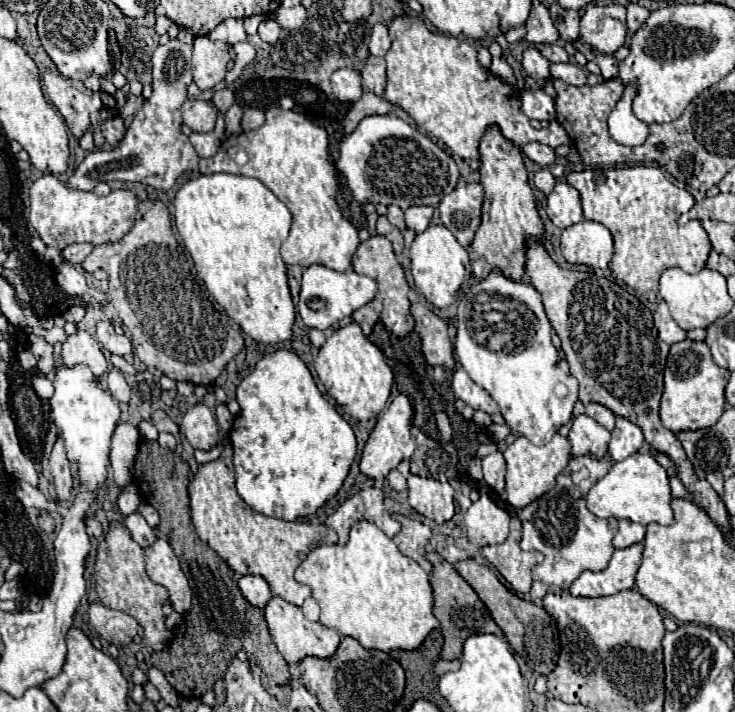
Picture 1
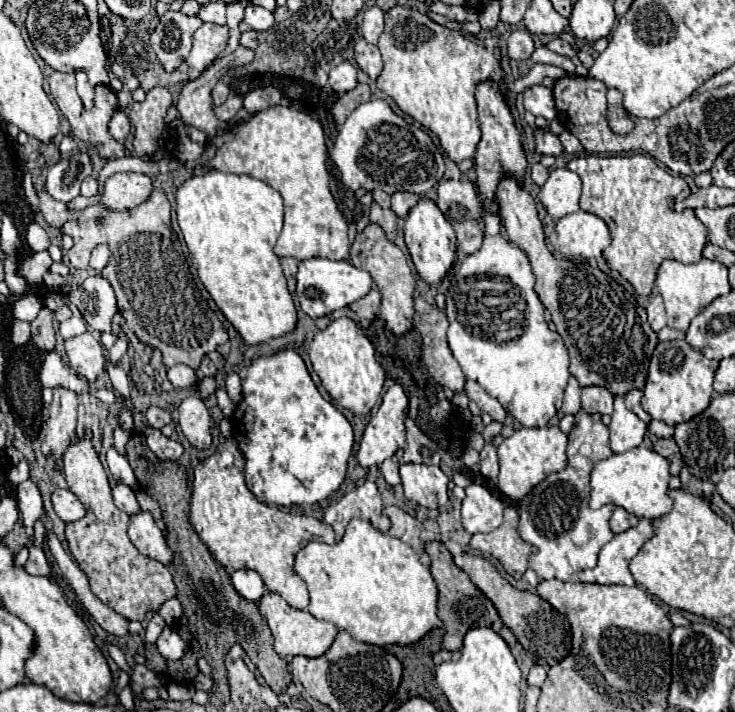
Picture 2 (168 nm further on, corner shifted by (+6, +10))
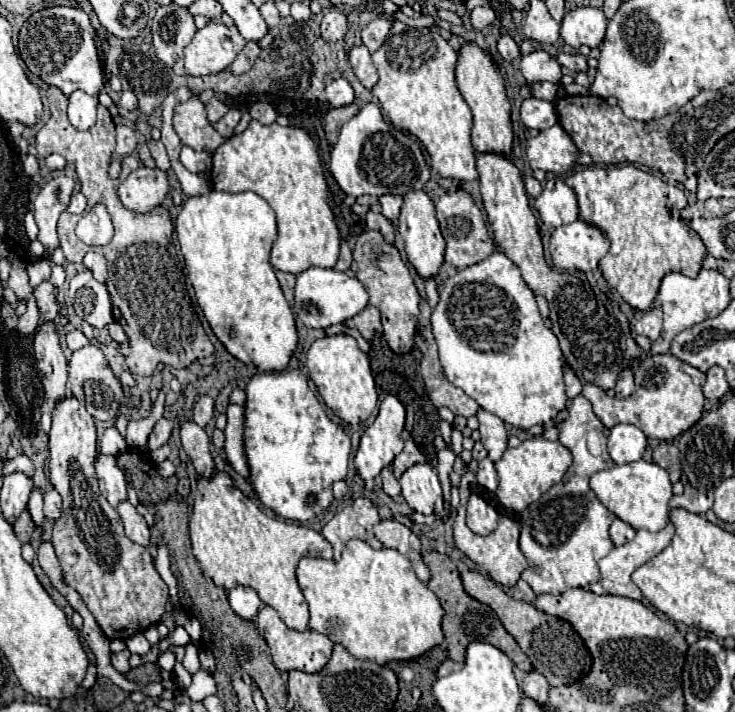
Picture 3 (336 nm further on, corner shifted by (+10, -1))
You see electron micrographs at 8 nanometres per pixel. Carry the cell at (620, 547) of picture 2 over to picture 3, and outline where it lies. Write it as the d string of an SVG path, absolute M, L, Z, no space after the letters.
M668 523L662 531L646 531L646 529L638 529L636 531L636 537L620 547L614 547L604 559L598 561L598 567L600 567L600 581L596 585L590 585L590 589L598 595L622 595L622 597L630 597L630 599L642 599L642 591L632 583L632 573L644 565L648 559L652 559L654 555L658 555L670 541L672 541L672 535L674 535L674 525Z

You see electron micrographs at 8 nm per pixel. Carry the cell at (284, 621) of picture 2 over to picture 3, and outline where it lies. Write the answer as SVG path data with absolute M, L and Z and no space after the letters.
M262 605L254 623L258 623L258 631L262 633L262 637L266 639L270 651L272 651L272 661L274 665L280 669L280 671L292 671L292 669L300 669L300 671L306 671L306 673L316 673L320 671L330 655L332 655L332 647L334 643L330 641L330 637L318 633L318 631L296 631L296 629L290 629L284 625L284 621L280 619L278 611L268 607L268 605Z

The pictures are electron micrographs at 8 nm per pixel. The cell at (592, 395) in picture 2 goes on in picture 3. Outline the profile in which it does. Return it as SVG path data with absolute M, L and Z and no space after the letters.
M670 353L646 355L636 369L636 391L632 397L616 399L590 383L584 385L582 395L592 403L596 417L608 429L614 427L616 423L632 423L640 427L646 433L646 437L672 441L702 417L704 401L706 401L702 395L704 381L706 381L706 373L676 359Z

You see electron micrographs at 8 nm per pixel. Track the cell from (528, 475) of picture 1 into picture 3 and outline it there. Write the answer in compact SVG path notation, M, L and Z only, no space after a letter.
M532 437L532 439L522 441L520 447L516 447L516 449L508 447L504 451L504 455L494 465L496 465L496 471L498 471L496 495L498 495L500 503L508 509L524 511L544 491L548 491L552 485L562 481L566 469L572 465L572 455L558 441L548 441L544 437Z

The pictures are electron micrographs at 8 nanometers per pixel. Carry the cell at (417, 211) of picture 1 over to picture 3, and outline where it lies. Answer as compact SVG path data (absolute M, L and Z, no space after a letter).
M384 195L380 197L380 205L382 205L382 213L394 221L398 215L400 215L400 207L402 207L404 199L400 195Z

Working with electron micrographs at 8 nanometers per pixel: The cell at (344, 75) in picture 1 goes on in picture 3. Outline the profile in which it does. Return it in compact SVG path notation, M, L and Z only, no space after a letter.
M340 77L340 79L334 79L328 87L326 87L326 95L328 95L328 101L332 107L342 107L342 105L348 105L354 101L354 89L350 87L350 83Z

